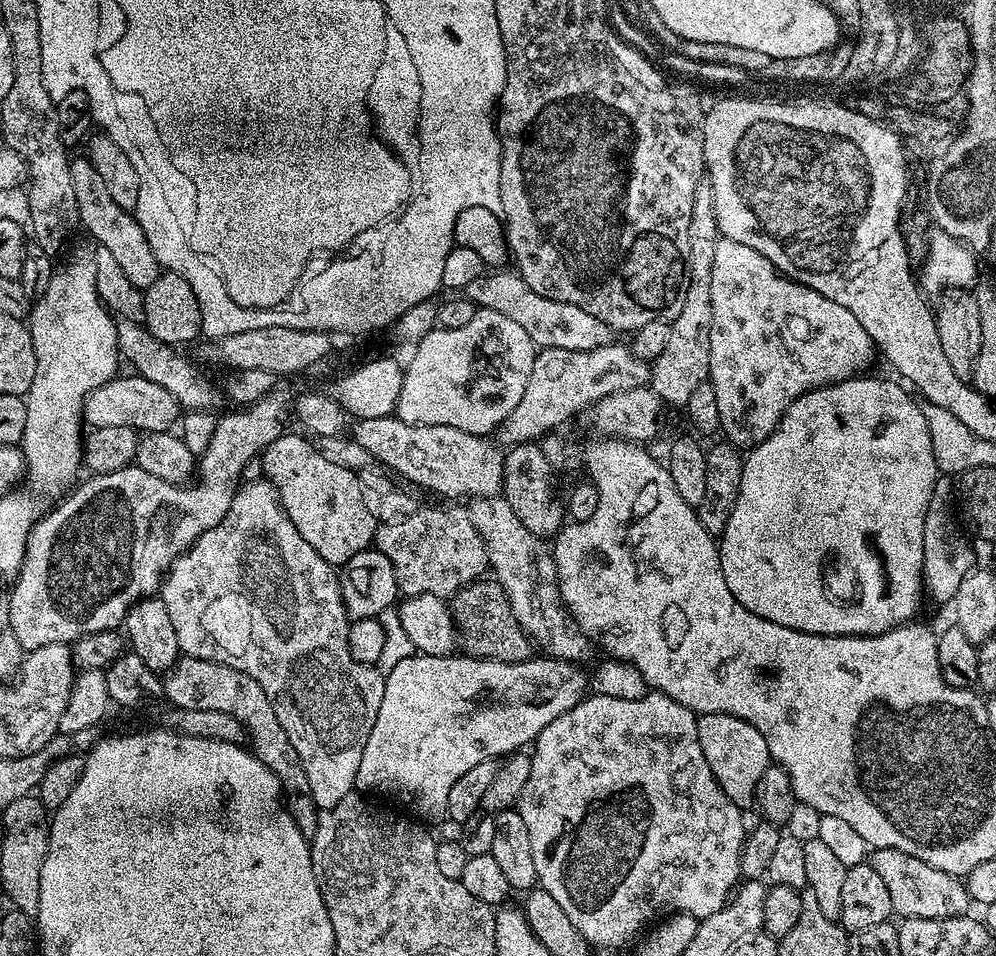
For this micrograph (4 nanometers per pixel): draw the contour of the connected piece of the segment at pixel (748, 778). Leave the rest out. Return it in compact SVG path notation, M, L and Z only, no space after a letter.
M706 712L697 715L698 742L702 742L702 754L706 754L706 766L714 774L718 786L741 810L753 807L758 778L762 778L762 770L770 766L770 757L766 738L750 726L742 718L734 718L721 712Z

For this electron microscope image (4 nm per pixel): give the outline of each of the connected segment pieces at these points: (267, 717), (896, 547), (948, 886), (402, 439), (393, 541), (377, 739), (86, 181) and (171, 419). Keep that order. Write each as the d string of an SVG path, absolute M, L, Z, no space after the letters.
M181 655L180 659L176 661L175 668L163 677L162 683L164 685L164 696L166 700L169 700L167 703L173 708L181 708L182 710L222 710L233 715L234 718L238 718L238 722L242 722L247 739L250 741L252 755L257 756L278 778L283 799L286 801L286 807L291 812L296 825L309 838L316 833L320 812L316 803L312 801L310 782L306 778L306 770L298 758L298 750L294 750L294 746L290 746L290 738L286 738L286 730L282 730L282 726L278 723L278 717L274 714L274 706L270 706L270 698L266 698L266 690L262 690L262 686L258 686L258 682L254 682L254 678L250 678L250 674L242 674L242 670L234 670L230 666L218 662Z
M864 374L859 378L843 380L837 384L827 384L825 388L813 388L811 392L802 394L786 410L786 414L778 422L778 426L766 437L762 443L756 445L744 456L744 469L742 470L742 486L738 490L738 502L734 502L734 510L730 514L730 522L726 522L726 530L718 538L720 550L720 569L726 578L726 586L730 586L730 594L743 608L758 614L758 618L769 619L770 622L778 623L783 628L809 632L819 636L877 636L896 628L900 624L909 623L920 604L920 592L925 591L924 586L924 527L926 526L926 514L930 506L932 491L938 479L938 469L934 458L934 446L930 442L930 430L924 417L924 409L918 403L915 404L902 389L895 379L892 380L871 380L871 375Z
M878 848L871 853L870 863L874 870L878 870L878 875L890 894L893 913L897 917L905 920L954 918L969 911L970 901L965 881L961 877L946 874L946 870L930 866L930 862L922 862L922 858L914 858L914 854L906 854L893 848Z
M395 414L388 415L382 418L366 418L365 420L353 423L350 428L351 439L358 442L358 446L363 446L365 450L370 450L373 461L385 464L397 477L405 476L412 484L417 484L420 488L425 488L428 492L437 492L440 496L468 496L475 498L478 496L498 496L501 495L504 487L504 452L491 439L475 436L469 432L458 430L454 426L426 426L425 424L411 424L410 422L402 422L395 416Z
M464 506L448 509L417 507L401 520L385 520L376 529L374 547L390 558L390 566L394 566L394 578L398 578L398 586L405 597L434 594L451 598L460 588L481 579L489 571L488 551Z
M414 654L410 658L402 658L402 662L398 662L398 666L384 676L382 706L378 706L374 730L370 730L366 750L362 750L355 791L360 794L385 792L398 803L405 804L409 813L417 812L412 814L424 822L445 819L448 815L446 798L450 798L450 786L454 786L454 782L462 778L466 770L478 766L478 762L483 760L504 758L527 749L536 736L542 734L550 722L554 722L554 718L580 704L589 691L588 680L580 667L579 663L571 660L551 658L533 658L513 664L477 660L467 654Z
M88 159L72 160L70 179L74 181L74 195L78 198L78 214L82 228L93 236L91 239L99 247L110 250L110 255L118 262L118 267L126 273L128 281L134 282L134 286L142 290L154 286L162 266L154 258L154 250L150 250L150 242L146 242L142 234L139 219L129 209L118 206L114 198L110 198L110 193L106 190L106 182L102 182L98 170L94 170L94 166Z
M117 374L102 386L90 390L90 394L84 399L84 422L89 429L102 426L130 426L140 434L167 432L177 427L181 416L182 409L174 394L137 374Z

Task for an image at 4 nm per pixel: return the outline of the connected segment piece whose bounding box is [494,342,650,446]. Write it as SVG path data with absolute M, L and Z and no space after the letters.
M613 342L594 350L558 350L541 348L534 358L526 390L518 398L518 406L510 410L504 423L496 429L497 445L511 446L539 441L555 433L575 412L587 409L595 400L626 390L643 388L650 380L650 364L634 355L627 343Z

